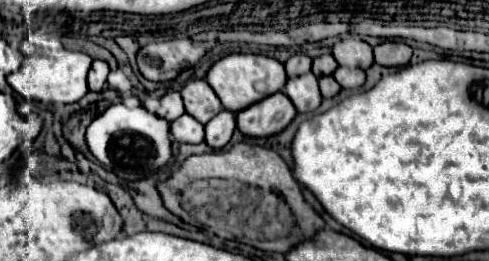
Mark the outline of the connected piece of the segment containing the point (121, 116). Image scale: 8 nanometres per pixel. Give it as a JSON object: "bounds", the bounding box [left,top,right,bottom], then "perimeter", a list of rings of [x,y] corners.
{"bounds":[86,104,172,182],"perimeter":[[[112,104],[88,126],[86,142],[94,158],[102,162],[106,170],[118,174],[122,180],[134,182],[150,176],[154,170],[170,162],[172,142],[168,134],[170,122],[148,112],[146,108],[128,108],[124,104]]]}

